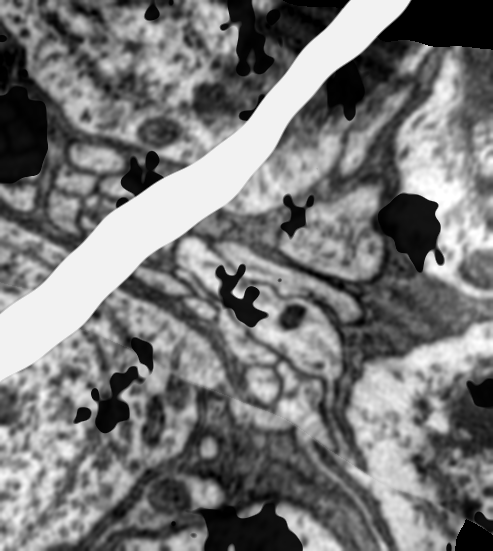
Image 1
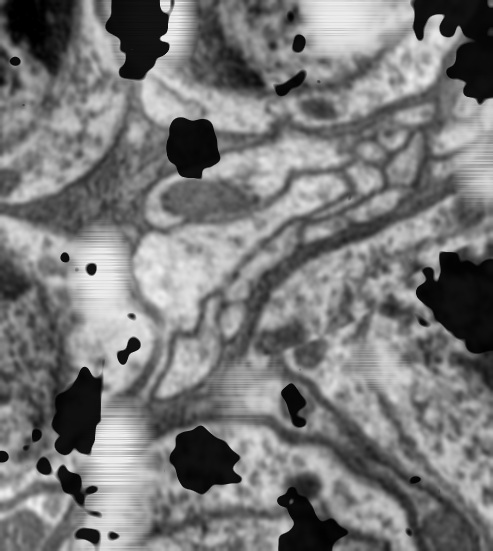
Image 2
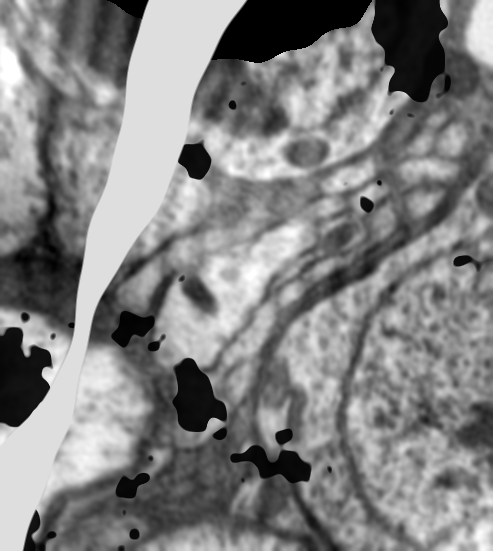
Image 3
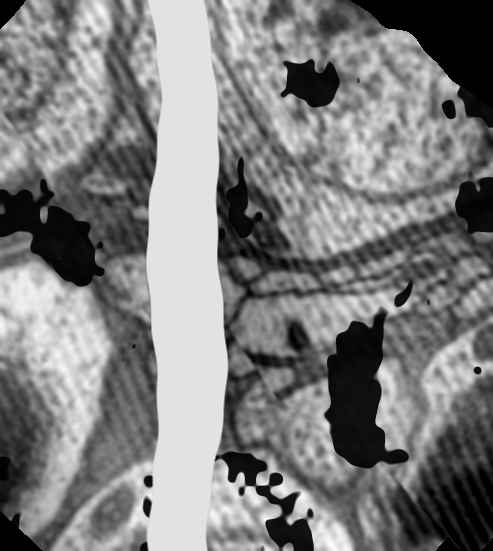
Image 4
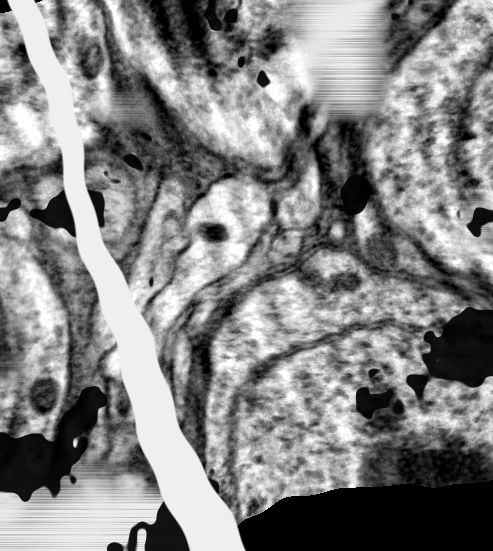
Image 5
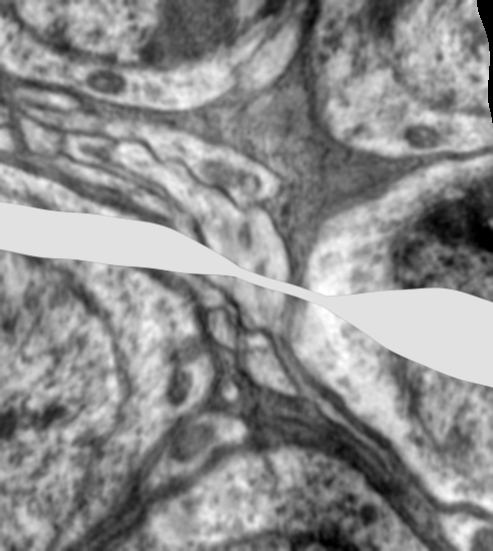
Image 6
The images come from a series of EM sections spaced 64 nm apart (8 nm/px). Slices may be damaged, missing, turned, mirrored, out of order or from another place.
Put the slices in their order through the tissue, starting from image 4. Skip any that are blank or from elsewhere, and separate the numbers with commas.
4, 3, 1, 5, 6, 2

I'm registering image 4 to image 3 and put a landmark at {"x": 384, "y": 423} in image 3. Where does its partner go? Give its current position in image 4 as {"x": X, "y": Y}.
{"x": 297, "y": 108}

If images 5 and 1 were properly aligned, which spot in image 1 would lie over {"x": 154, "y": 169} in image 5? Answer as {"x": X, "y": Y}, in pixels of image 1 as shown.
{"x": 360, "y": 293}

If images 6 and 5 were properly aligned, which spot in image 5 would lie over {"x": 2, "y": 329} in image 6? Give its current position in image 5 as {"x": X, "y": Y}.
{"x": 291, "y": 449}

